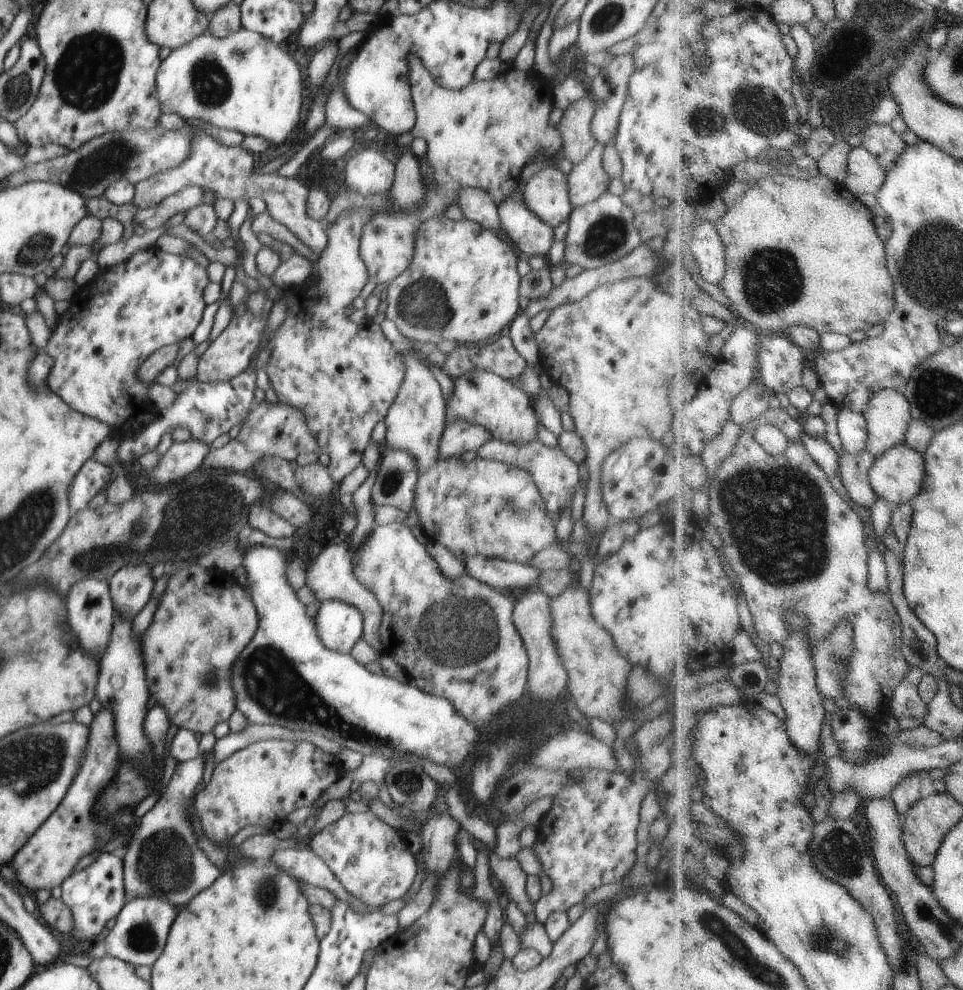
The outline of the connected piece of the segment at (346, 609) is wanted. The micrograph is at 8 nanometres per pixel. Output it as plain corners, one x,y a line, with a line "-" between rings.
339,600
321,601
313,621
323,644
338,653
350,653
357,640
363,636
362,613
350,603

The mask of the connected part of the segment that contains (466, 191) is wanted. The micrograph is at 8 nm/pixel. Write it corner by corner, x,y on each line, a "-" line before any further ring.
463,187
458,190
457,204
467,219
494,232
502,232
495,200
482,187

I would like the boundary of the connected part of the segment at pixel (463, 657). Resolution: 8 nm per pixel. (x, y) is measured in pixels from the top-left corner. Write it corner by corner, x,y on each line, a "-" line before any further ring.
374,523
368,536
355,547
348,544
349,553
351,554
352,566
355,577
370,591
375,594
377,601
383,608
381,616
381,642
384,644
384,654
392,656
405,672
405,682
416,685
426,694
435,697
446,697
454,705
455,711
466,717
472,724
488,724
492,722
504,710
516,704
527,686
527,672
529,671
529,658
522,640
518,634
515,624
513,623
513,610
515,601
510,595
503,594
502,591
488,586
488,584
476,580
468,574
457,577
447,577
439,567
439,564
428,554
425,545
423,545
413,534
412,531
403,524
392,523
381,525

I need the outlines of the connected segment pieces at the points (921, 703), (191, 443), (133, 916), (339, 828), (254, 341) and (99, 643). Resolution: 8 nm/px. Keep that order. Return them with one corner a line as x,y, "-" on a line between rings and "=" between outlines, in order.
915,666
905,681
897,688
894,695
893,712
897,718
924,718
929,712
929,704
923,699
921,684
927,672
=
190,438
185,442
174,442
161,455
160,462
150,472
150,477
157,487
180,480
202,466
210,448
207,442
200,439
=
158,897
135,898
128,900
118,913
114,928
104,936
103,941
95,941
87,953
92,959
116,957
135,967
151,967
162,951
176,918
178,908
=
371,810
364,813
344,813
338,820
330,823
313,834
309,848
330,867
342,886
358,900
372,908
402,899
414,887
417,875
417,862
408,850
408,840
394,827
390,827
=
248,308
244,316
238,316
234,312
228,326
199,357
196,376
198,382
226,382
244,372
251,363
252,357
256,358
256,354
262,350
259,344
266,321
267,316
253,315
=
82,580
78,582
66,600
66,612
68,612
68,622
80,642
80,646
94,654
96,658
102,658
100,652
106,650
108,642
110,642
110,630
112,630
112,604
110,604
110,596
108,596
108,584
100,582
100,580

